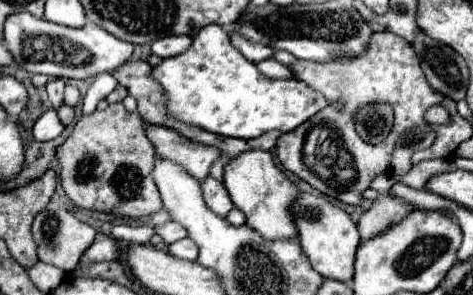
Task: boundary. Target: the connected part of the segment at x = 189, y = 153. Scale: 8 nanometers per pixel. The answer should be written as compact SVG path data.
M144 122L144 132L146 132L146 138L152 142L156 156L160 156L162 160L172 160L180 164L192 178L200 182L210 174L210 166L222 154L214 146L206 146L176 134L176 130L172 128L160 128Z

